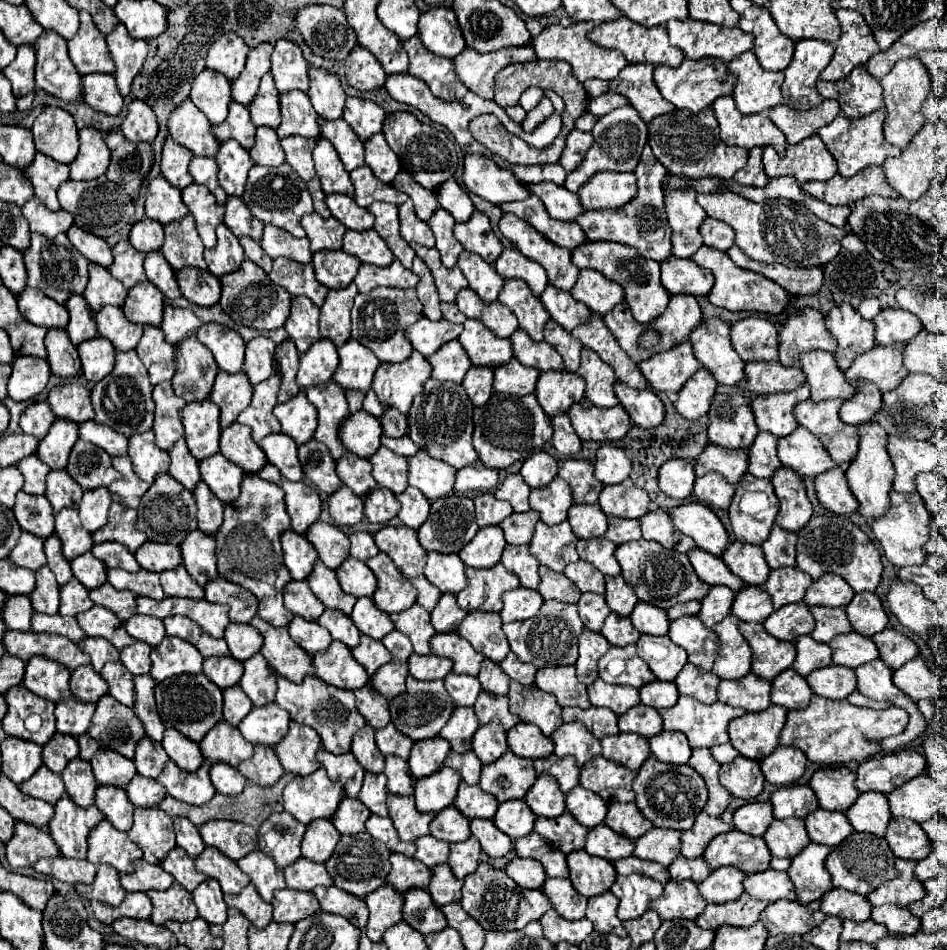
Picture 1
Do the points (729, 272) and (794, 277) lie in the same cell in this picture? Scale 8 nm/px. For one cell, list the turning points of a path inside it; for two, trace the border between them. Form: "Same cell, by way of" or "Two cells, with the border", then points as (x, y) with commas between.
Two cells, with the border (727, 252), (730, 260), (736, 266), (762, 274), (762, 276), (773, 280), (776, 284), (782, 286), (784, 290), (787, 290), (790, 296)

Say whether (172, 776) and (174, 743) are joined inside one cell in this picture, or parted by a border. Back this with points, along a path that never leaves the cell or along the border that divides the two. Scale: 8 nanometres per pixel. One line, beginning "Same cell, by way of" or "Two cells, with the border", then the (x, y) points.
Two cells, with the border (169, 760), (175, 762), (180, 768), (182, 768), (182, 770), (185, 770), (186, 772), (196, 772), (196, 770), (200, 768), (202, 762), (205, 759)

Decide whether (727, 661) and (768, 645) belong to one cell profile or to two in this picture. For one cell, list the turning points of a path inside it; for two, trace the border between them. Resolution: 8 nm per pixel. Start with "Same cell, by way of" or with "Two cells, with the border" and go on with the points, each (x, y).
Two cells, with the border (741, 621), (739, 623), (739, 631), (742, 633), (742, 636), (744, 636), (746, 642), (748, 642), (750, 648), (752, 649), (751, 671)

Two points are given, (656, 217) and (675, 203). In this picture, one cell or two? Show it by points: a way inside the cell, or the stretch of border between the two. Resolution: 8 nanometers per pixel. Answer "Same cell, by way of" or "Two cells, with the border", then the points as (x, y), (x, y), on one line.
Two cells, with the border (665, 188), (665, 207), (669, 227), (672, 227), (671, 255)

